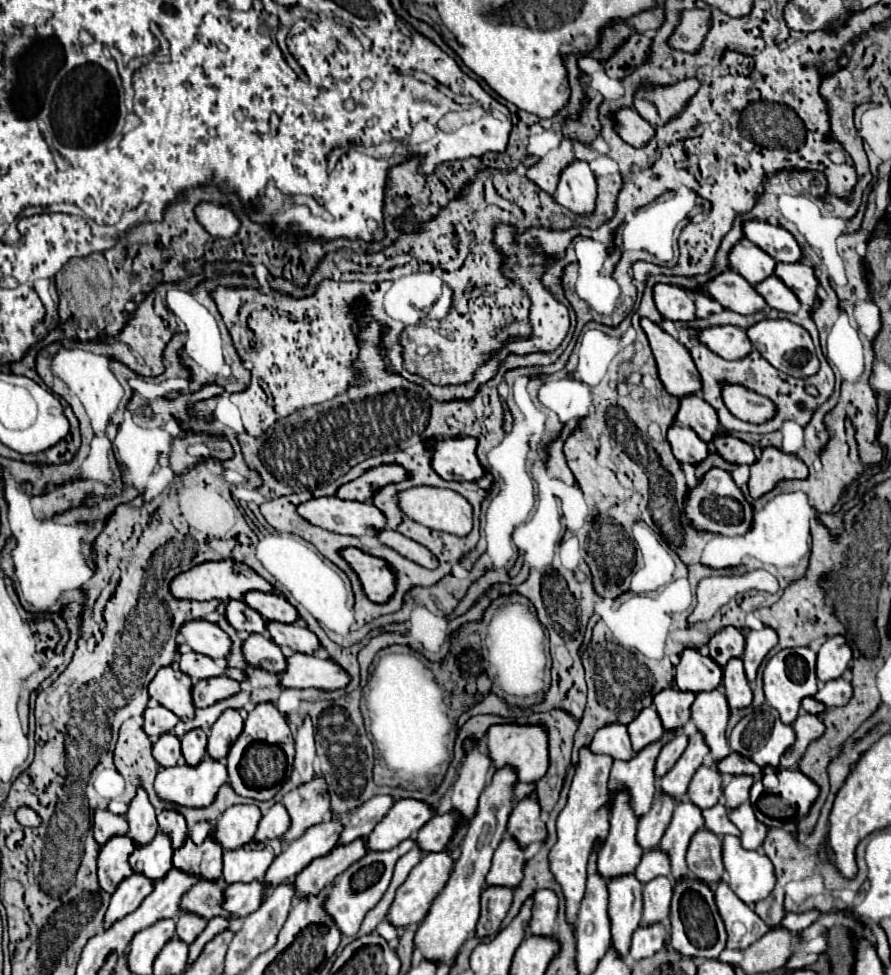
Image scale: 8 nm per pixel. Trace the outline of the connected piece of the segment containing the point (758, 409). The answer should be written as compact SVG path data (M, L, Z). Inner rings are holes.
M723 385L723 401L727 409L741 421L767 423L775 417L775 403L741 385Z

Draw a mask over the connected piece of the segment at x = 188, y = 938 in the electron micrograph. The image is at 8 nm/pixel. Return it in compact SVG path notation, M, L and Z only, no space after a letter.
M183 913L177 919L177 937L183 939L183 943L191 945L205 927L207 927L205 919L201 919L197 915L191 915L191 913Z

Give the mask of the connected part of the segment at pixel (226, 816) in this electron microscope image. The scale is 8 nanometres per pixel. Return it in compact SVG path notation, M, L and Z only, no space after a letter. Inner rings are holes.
M233 805L217 821L213 839L227 851L239 849L253 841L261 811L255 805Z

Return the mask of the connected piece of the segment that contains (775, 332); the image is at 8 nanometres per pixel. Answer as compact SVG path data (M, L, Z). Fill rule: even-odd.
M765 319L753 327L747 329L747 335L753 343L753 347L779 371L791 375L791 377L811 377L819 371L819 359L815 355L815 345L811 341L811 335L797 323L791 323L787 319Z

